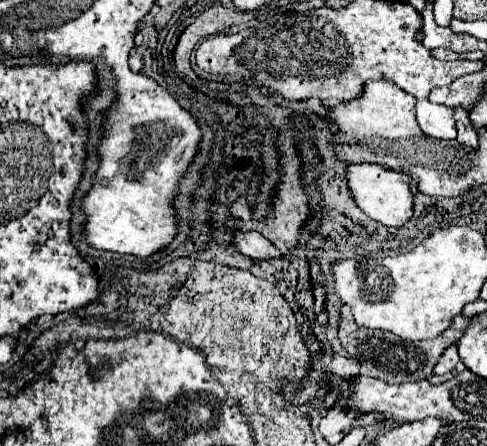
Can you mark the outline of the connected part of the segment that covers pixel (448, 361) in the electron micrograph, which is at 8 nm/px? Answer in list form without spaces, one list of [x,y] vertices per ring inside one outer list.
[[[457,345],[447,347],[447,351],[443,353],[443,357],[439,359],[439,363],[435,365],[435,375],[445,375],[449,371],[453,371],[459,363],[459,355],[457,355]]]

